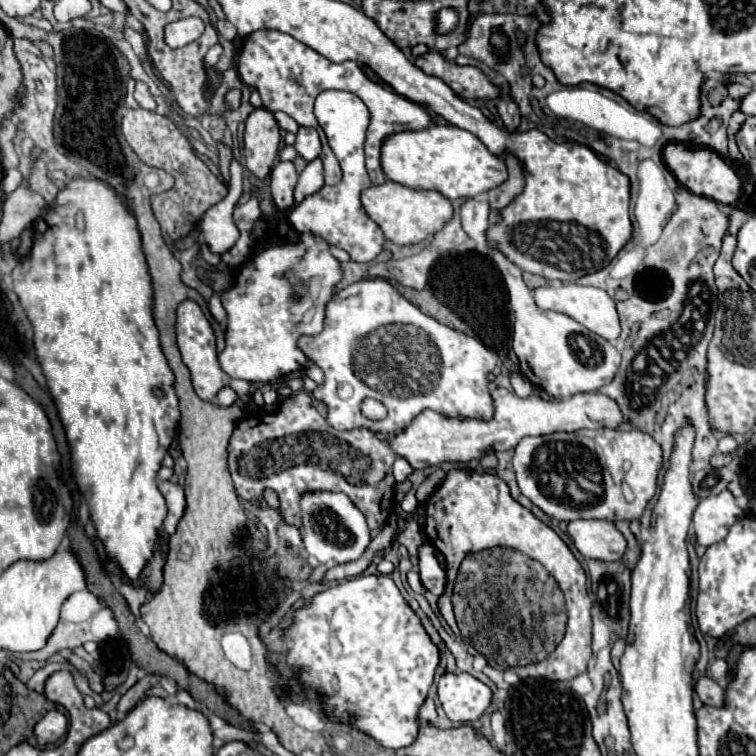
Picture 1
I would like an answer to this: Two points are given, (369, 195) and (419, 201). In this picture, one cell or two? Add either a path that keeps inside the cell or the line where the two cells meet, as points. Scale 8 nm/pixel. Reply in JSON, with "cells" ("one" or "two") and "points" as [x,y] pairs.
{"cells":"one","points":[[401,204]]}

